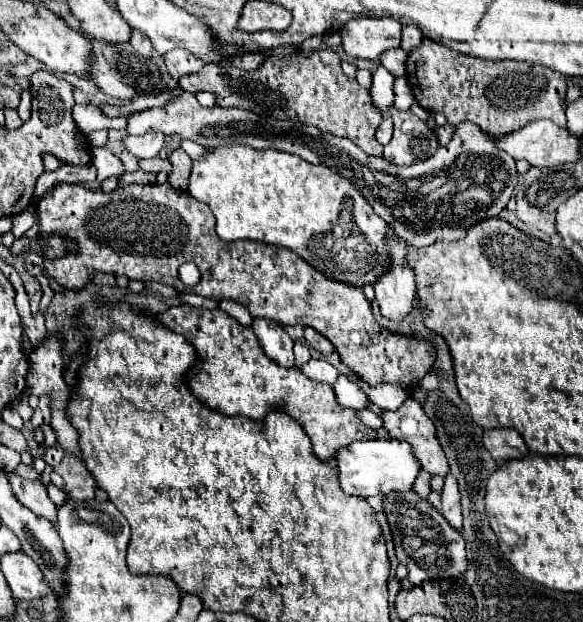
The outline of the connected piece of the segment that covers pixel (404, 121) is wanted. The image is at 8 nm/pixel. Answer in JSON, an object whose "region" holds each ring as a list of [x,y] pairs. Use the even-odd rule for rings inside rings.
{"region":[[[390,108],[394,122],[394,136],[384,146],[382,156],[396,166],[410,166],[416,160],[426,160],[438,150],[434,132],[414,116],[414,112],[400,112]]]}

